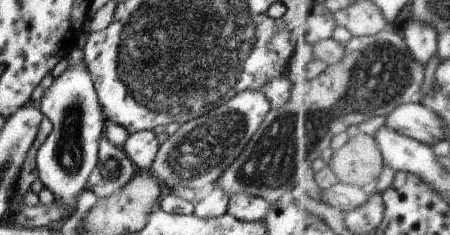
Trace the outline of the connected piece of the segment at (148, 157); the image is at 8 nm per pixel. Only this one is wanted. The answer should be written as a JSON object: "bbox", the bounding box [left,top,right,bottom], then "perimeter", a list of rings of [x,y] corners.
{"bbox":[124,130,159,170],"perimeter":[[[143,130],[134,133],[127,138],[124,143],[124,152],[139,170],[149,170],[149,166],[159,149],[159,141],[153,130]]]}

